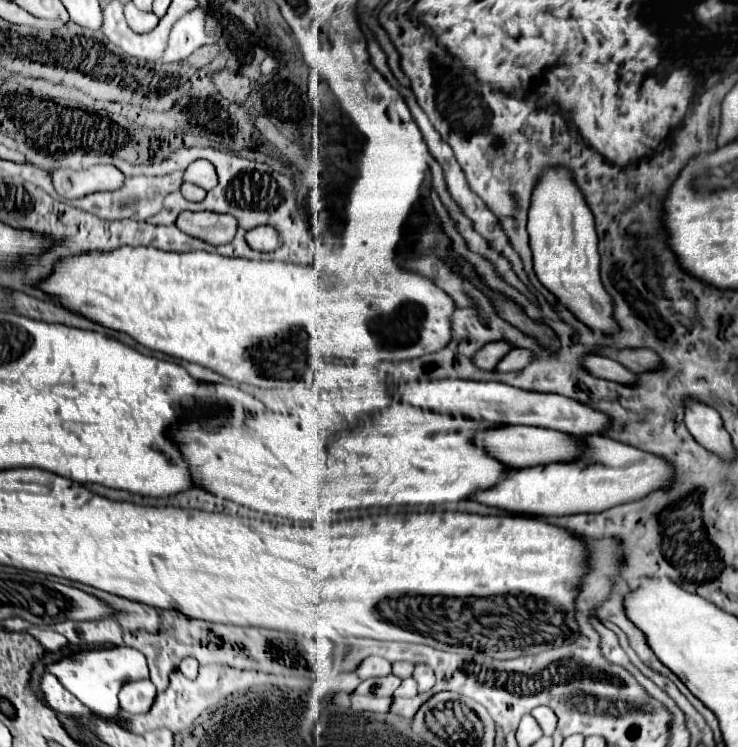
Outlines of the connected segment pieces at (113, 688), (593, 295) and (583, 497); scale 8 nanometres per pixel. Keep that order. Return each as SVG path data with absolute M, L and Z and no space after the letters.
M107 648L107 650L85 650L77 654L73 660L63 658L57 664L51 664L47 672L61 678L63 686L77 696L77 700L87 706L95 716L101 716L105 720L117 720L120 711L117 695L121 686L133 680L149 678L149 668L145 662L145 656L139 650L131 648Z
M553 168L539 178L531 198L527 232L539 282L583 326L603 334L617 332L619 326L613 318L613 300L599 278L599 252L593 214L569 170Z
M577 436L577 438L585 438L585 442L593 446L593 454L589 454L585 462L573 462L573 466L565 466L565 462L557 462L557 466L531 466L529 470L513 468L513 474L509 474L509 478L505 478L501 486L493 490L485 490L485 494L477 494L475 502L493 506L493 508L499 508L511 514L549 518L549 516L567 516L567 514L579 514L579 512L603 512L617 504L639 500L647 496L651 490L667 488L673 482L671 464L655 454L637 450L629 444L621 444L605 436Z

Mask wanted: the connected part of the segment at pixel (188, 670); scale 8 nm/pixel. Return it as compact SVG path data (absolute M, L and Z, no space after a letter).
M183 658L181 660L181 664L179 664L179 670L187 676L187 678L197 678L197 668L199 668L199 664L197 664L197 660L195 658Z

